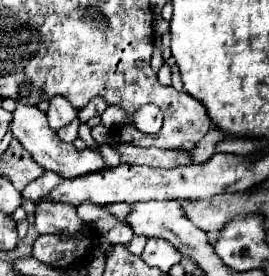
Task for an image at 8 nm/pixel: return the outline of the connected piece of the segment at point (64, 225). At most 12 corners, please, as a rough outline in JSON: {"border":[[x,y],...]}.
{"border":[[38,203],[42,235],[76,235],[84,221],[66,203]]}

